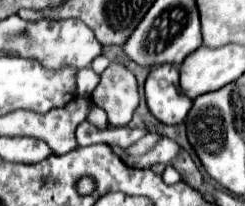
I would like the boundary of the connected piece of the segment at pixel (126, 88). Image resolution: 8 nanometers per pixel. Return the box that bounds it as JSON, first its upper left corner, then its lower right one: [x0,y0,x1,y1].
[91,64,139,126]

